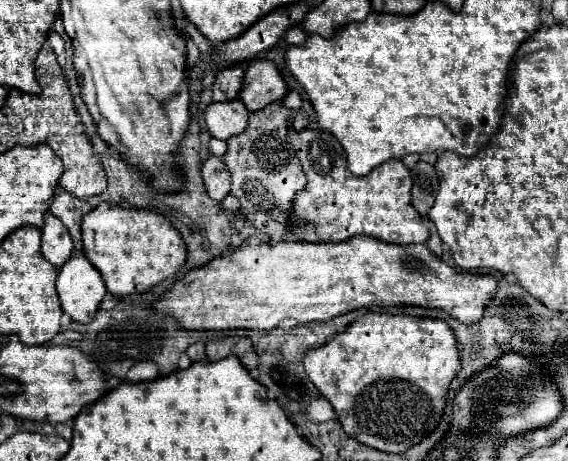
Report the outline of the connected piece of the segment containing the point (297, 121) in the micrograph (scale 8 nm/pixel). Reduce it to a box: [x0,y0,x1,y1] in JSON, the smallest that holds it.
[223,101,309,241]

